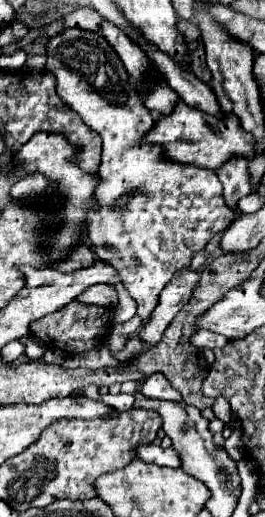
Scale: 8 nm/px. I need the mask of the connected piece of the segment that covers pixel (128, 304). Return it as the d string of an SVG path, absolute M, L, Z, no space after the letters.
M117 278L115 282L109 282L109 284L111 284L111 286L117 290L117 294L119 294L119 304L113 308L113 324L131 320L131 318L135 316L135 312L137 312L137 302L127 294L127 290L125 290L125 286L121 284L119 278Z

